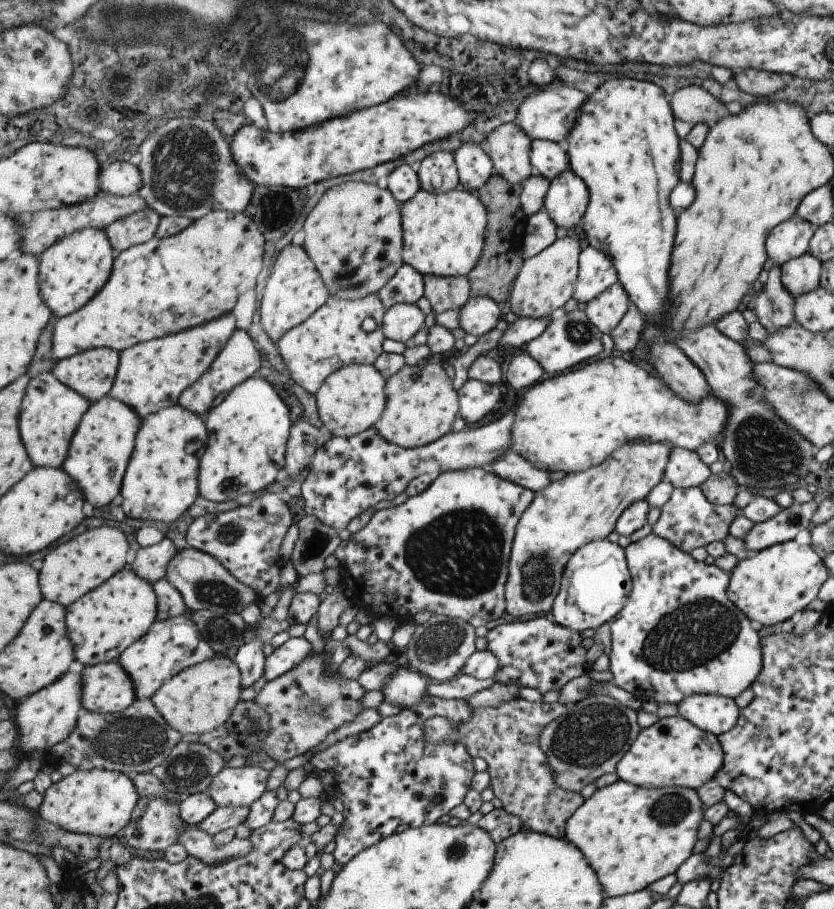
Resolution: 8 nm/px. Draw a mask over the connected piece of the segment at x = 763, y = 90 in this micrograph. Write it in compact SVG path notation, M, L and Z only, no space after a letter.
M745 69L733 71L733 82L743 92L756 97L768 97L780 91L783 87L781 76L777 73L759 71L757 69Z

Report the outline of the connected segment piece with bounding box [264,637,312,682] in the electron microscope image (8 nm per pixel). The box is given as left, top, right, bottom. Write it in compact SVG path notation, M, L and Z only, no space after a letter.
M291 637L283 646L274 649L266 658L264 678L267 682L279 678L295 668L311 652L311 642L307 638Z

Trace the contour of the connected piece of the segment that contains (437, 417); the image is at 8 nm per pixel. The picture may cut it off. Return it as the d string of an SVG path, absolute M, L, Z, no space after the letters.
M406 364L387 380L387 393L388 403L375 427L389 442L406 449L424 447L444 437L459 414L458 390L453 388L453 382L441 364Z

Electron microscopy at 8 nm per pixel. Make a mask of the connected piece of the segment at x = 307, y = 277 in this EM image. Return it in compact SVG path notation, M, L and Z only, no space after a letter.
M287 245L275 261L260 300L262 328L277 343L292 328L309 320L328 302L330 295L328 285L305 247Z

